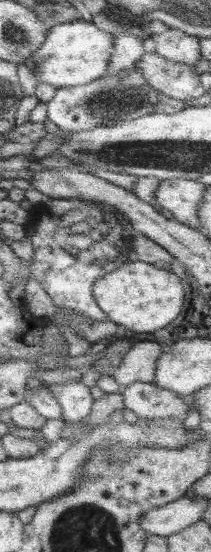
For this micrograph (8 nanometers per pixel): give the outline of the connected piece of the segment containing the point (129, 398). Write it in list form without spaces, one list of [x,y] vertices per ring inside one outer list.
[[[137,382],[120,389],[125,394],[127,408],[139,417],[179,418],[186,420],[190,414],[187,400],[176,391],[158,383]]]

